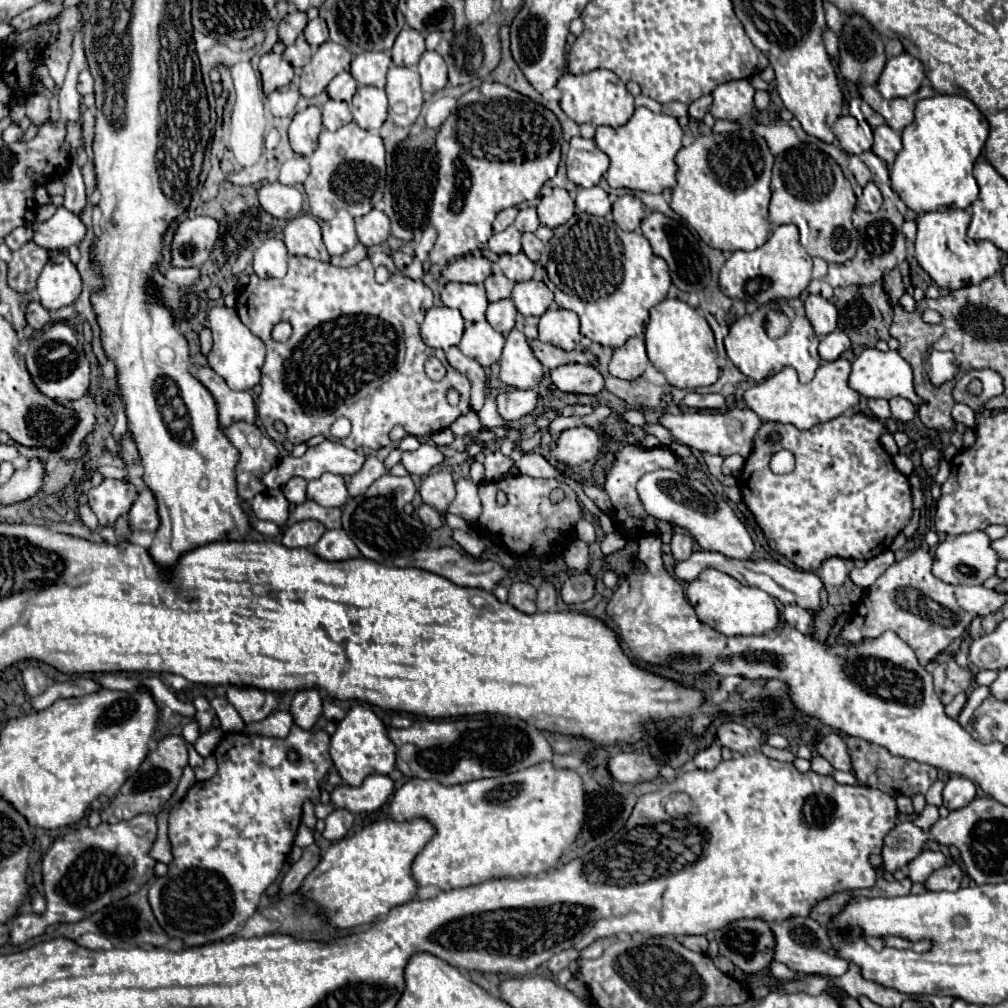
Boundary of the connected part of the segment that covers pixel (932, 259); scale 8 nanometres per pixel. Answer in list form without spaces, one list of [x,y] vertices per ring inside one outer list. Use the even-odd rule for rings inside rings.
[[[951,208],[947,212],[927,212],[916,220],[917,262],[941,290],[951,292],[963,286],[979,284],[981,280],[993,276],[1001,268],[999,250],[995,248],[995,244],[987,240],[971,240],[967,236],[969,220],[971,220],[969,212],[961,208]]]

